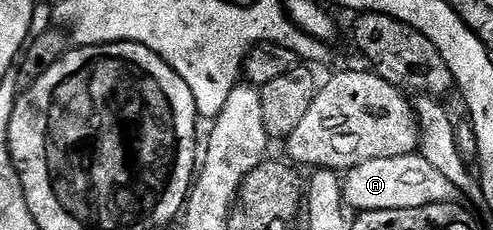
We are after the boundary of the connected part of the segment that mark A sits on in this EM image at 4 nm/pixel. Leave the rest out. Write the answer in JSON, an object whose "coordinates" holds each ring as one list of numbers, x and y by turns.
{"coordinates":[[423,155,382,157,378,161,362,161,343,176,344,202,353,212,389,211,390,209,422,209,435,203,457,202,458,192,439,169,434,169]]}

